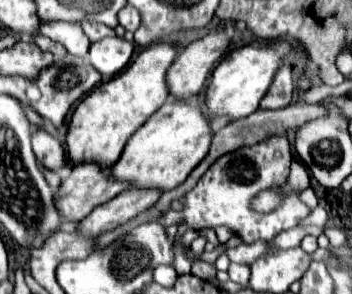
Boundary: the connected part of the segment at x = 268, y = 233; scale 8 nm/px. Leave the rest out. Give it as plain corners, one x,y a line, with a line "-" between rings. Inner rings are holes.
274,136
262,144
240,148
236,152
230,152
222,158
218,158
206,174
198,180
198,184
184,196
182,210
168,210
158,222
168,228
172,224
180,226
186,224
186,228
192,230
204,230
204,228
218,228
226,226
230,228
238,238
242,238
244,244
254,244
256,240
264,240
270,244
274,236
280,232
298,226
308,214
310,208
300,200
300,192
290,192
286,200
268,214
254,212
252,200
266,188
280,188
288,182
290,172
290,144
286,136

